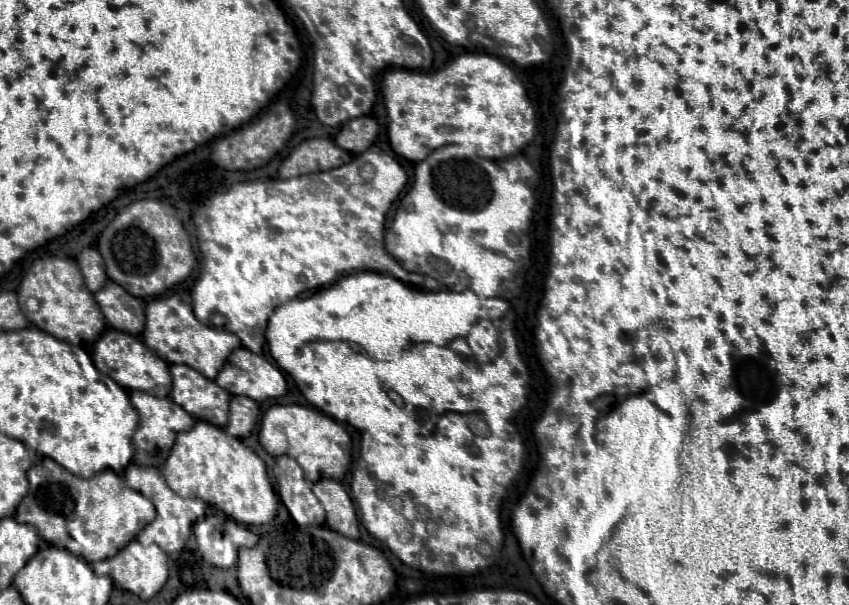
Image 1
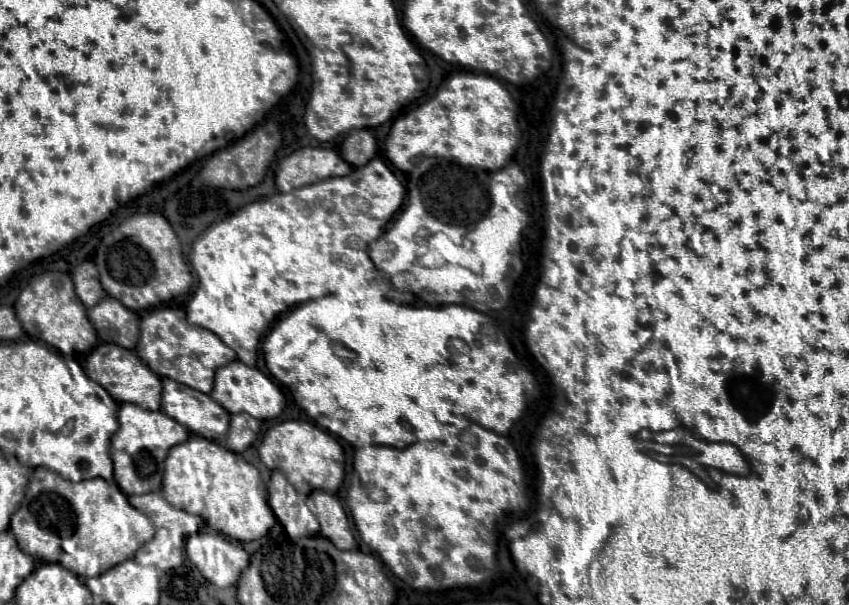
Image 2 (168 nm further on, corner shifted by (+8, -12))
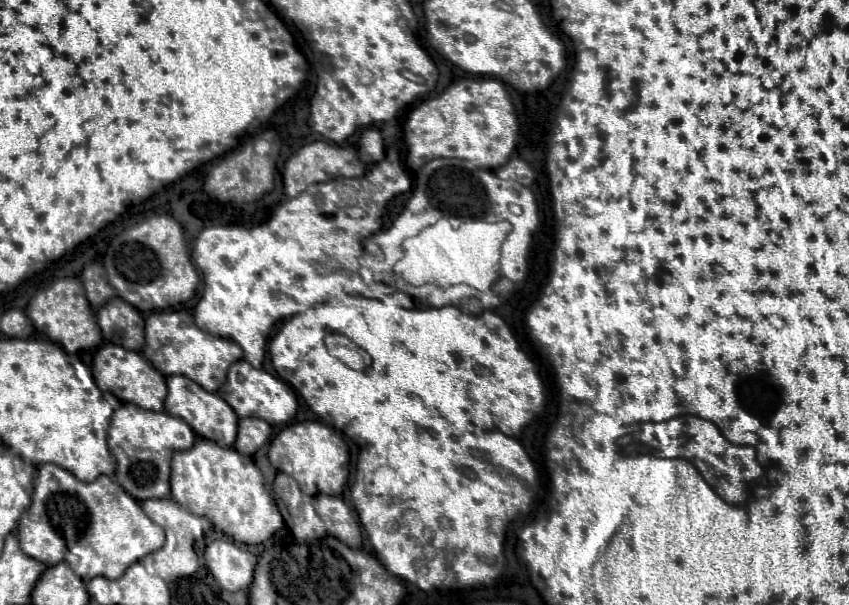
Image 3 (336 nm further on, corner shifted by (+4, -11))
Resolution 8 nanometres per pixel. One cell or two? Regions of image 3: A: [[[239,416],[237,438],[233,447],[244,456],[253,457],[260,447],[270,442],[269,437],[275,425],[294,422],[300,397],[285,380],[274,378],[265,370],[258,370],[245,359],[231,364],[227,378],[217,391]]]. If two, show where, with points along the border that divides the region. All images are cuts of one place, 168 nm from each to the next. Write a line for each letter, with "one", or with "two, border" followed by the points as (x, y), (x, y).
A: two, border (239, 419), (247, 416), (259, 417), (264, 419), (271, 427)

